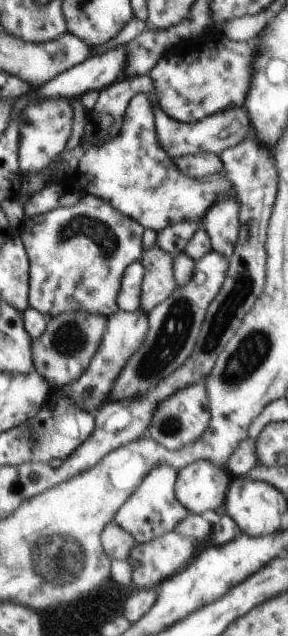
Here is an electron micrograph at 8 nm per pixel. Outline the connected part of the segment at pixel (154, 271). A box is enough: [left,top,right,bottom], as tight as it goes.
[140,245,175,314]

